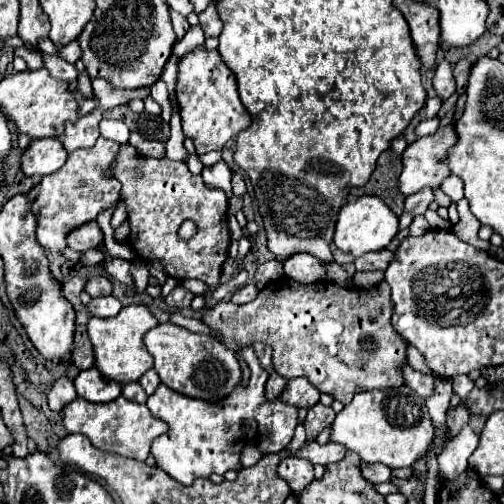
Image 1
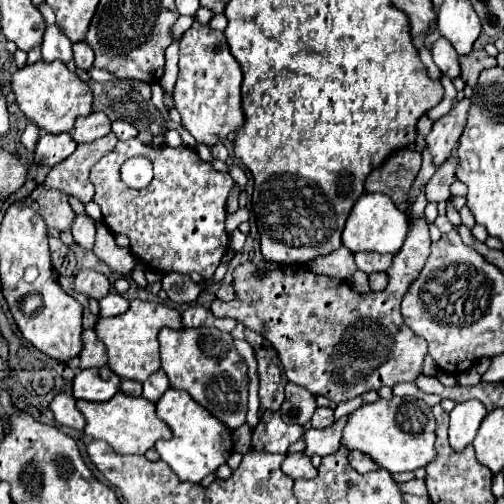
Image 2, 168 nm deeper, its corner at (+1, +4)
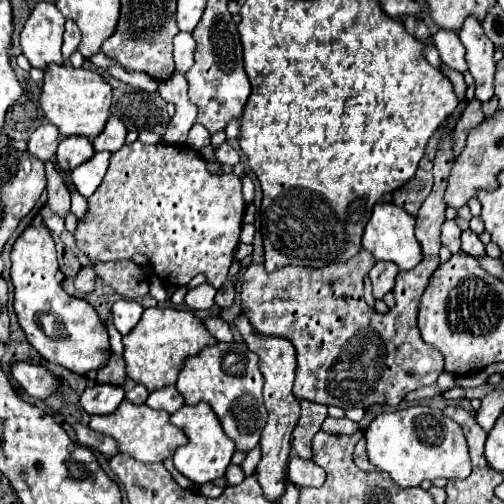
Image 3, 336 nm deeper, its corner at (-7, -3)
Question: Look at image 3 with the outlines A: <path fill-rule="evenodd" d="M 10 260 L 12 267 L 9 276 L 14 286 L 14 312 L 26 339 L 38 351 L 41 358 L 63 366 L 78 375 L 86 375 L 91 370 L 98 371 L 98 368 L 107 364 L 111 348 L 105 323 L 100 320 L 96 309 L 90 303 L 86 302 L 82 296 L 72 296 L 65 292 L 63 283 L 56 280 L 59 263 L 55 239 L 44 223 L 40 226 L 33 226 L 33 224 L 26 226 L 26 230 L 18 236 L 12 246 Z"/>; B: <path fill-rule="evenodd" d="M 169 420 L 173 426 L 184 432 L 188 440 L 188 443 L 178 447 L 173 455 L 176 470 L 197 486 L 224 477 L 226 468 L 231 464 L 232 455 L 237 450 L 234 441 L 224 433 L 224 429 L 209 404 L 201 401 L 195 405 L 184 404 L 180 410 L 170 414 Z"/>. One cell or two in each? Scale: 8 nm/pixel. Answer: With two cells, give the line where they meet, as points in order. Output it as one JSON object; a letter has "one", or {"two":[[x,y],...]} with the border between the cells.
{"A":"one","B":"one"}

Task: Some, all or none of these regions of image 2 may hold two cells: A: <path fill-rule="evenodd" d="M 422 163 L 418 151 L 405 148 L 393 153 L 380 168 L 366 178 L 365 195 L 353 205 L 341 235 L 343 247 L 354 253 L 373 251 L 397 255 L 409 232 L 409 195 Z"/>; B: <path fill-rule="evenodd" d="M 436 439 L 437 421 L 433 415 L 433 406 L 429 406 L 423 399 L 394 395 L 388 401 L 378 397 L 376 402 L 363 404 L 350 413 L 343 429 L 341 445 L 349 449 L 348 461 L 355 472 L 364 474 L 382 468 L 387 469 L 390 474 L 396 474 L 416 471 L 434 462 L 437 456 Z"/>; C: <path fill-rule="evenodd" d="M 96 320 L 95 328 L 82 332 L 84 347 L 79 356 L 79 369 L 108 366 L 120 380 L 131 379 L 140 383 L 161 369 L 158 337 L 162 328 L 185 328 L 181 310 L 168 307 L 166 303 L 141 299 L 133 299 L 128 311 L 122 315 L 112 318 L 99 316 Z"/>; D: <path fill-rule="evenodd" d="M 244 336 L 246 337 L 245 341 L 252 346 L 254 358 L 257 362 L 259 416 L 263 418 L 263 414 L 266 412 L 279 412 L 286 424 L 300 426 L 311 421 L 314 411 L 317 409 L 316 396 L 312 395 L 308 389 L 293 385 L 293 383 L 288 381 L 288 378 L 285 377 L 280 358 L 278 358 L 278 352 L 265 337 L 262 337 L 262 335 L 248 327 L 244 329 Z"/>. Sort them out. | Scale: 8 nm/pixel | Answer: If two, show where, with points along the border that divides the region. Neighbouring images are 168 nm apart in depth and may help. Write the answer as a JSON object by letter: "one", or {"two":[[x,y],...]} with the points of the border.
{"A":{"two":[[365,192],[381,192],[400,210],[408,212]]},"B":{"two":[[349,450],[357,449],[364,452],[379,467]]},"C":{"two":[[95,328],[95,334],[106,347],[107,365]]},"D":{"two":[[289,382],[284,387],[284,400],[280,405],[279,412]]}}

